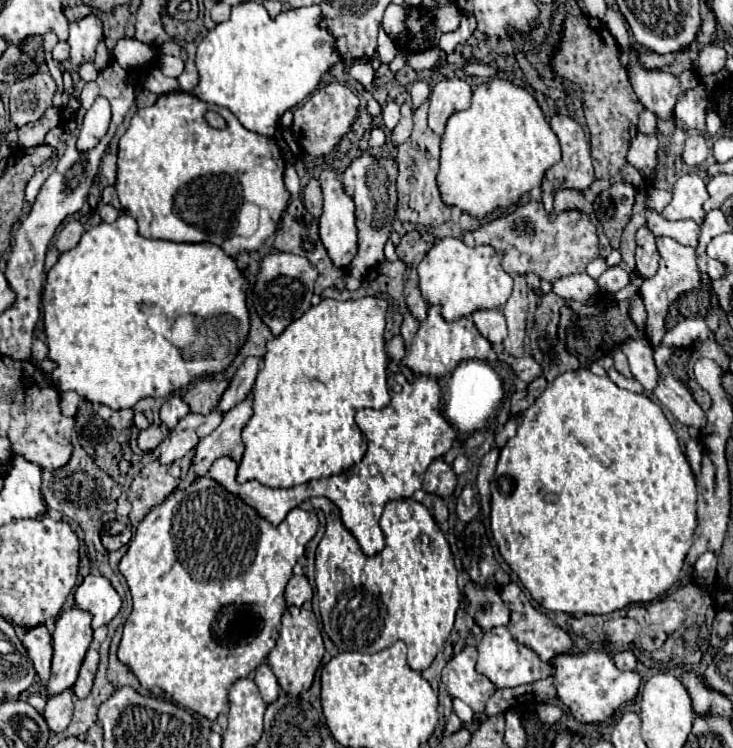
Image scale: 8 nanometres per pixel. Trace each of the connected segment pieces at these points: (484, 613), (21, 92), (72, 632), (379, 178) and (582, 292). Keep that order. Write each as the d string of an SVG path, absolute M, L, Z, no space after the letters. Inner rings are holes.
M468 582L464 588L464 596L468 600L466 612L474 618L474 622L482 630L490 630L494 626L508 624L510 610L504 606L504 602L496 590L480 588L474 582Z
M36 72L10 88L10 118L14 126L36 122L50 106L56 82L48 72Z
M76 606L62 612L62 616L56 620L56 630L52 634L52 672L44 686L46 696L56 696L62 690L74 686L80 662L84 660L92 640L90 620L92 616L84 610L76 610Z
M364 154L344 170L342 184L344 192L354 200L356 206L356 228L358 228L358 254L354 256L348 272L362 278L370 268L384 260L384 244L390 238L392 222L396 216L396 176L398 166L394 158Z
M574 274L574 276L558 278L552 286L560 298L576 300L576 302L586 302L592 296L600 294L598 282L594 278L590 278L588 274Z

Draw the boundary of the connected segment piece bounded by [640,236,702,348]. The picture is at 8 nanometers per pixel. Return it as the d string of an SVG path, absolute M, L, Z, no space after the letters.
M666 236L656 238L656 246L658 246L658 252L660 252L660 270L650 280L644 280L642 286L640 286L640 296L644 300L646 314L648 314L644 332L646 332L646 338L648 338L652 348L656 348L662 342L664 334L666 334L666 314L668 314L670 304L682 292L694 290L702 282L702 274L700 274L700 270L696 266L696 252L690 246L682 246L676 240L666 238Z

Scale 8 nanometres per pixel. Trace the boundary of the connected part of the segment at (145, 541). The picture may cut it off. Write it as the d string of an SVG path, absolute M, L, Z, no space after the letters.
M210 476L196 478L186 490L176 490L172 492L160 506L154 506L148 516L138 524L136 536L132 538L128 552L122 556L118 570L126 578L126 584L132 594L132 614L128 616L122 632L122 640L118 646L118 660L130 668L130 672L138 678L138 682L144 688L160 688L164 694L168 694L178 706L188 708L208 720L216 720L220 714L228 714L228 688L240 680L250 676L258 664L264 662L272 646L276 644L276 638L280 636L278 624L286 608L284 600L284 588L292 576L292 568L296 560L304 554L304 546L308 540L314 538L318 530L318 518L312 512L306 512L302 508L294 508L288 512L288 520L280 524L280 528L272 526L270 522L262 520L256 510L252 510L246 502L236 498L234 494L226 492L218 482L214 482Z

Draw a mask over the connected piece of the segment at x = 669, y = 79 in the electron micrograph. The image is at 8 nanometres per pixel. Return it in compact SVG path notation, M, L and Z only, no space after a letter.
M622 48L622 62L628 68L628 76L638 100L660 120L672 118L678 98L700 86L700 76L690 70L682 72L680 76L672 76L662 70L646 70L640 66L630 48Z

